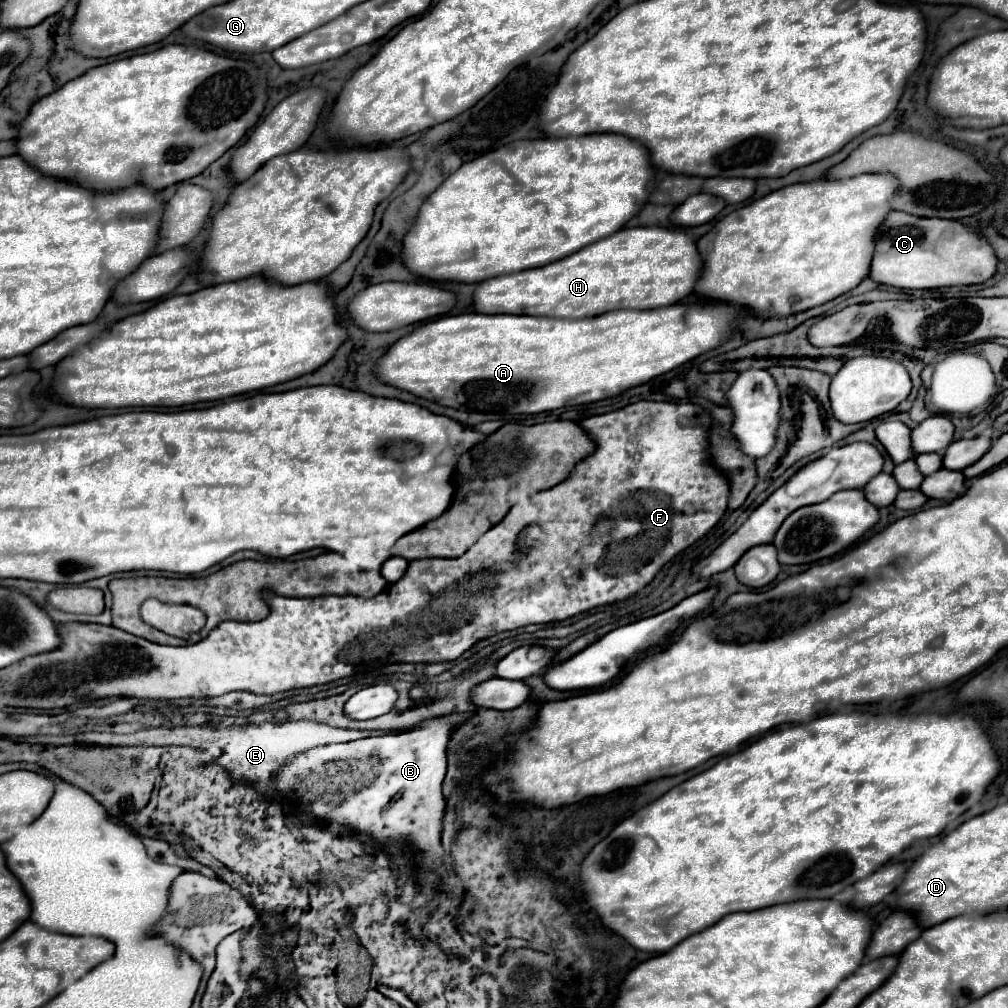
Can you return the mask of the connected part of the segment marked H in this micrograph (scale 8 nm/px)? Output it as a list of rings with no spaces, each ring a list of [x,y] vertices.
[[[631,227],[599,239],[545,267],[487,279],[475,287],[477,313],[517,313],[557,319],[597,317],[615,309],[657,309],[687,297],[699,277],[701,259],[691,235],[677,229]]]

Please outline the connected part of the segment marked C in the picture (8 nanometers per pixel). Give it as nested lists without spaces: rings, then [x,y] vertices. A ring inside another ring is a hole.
[[[891,211],[875,233],[875,253],[869,277],[875,283],[899,289],[937,289],[951,285],[973,285],[993,277],[997,257],[985,237],[975,235],[961,221],[919,219]]]

